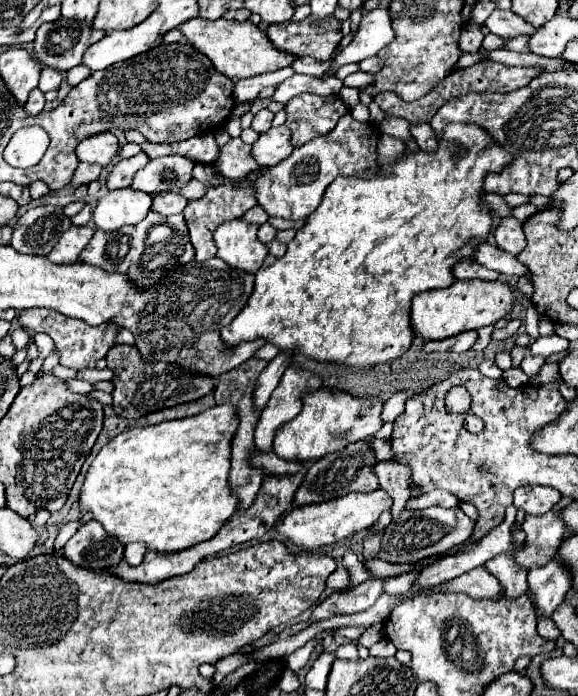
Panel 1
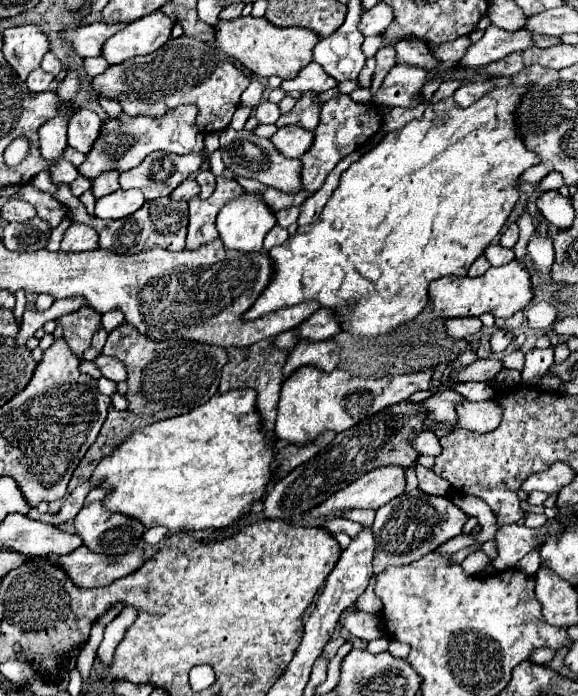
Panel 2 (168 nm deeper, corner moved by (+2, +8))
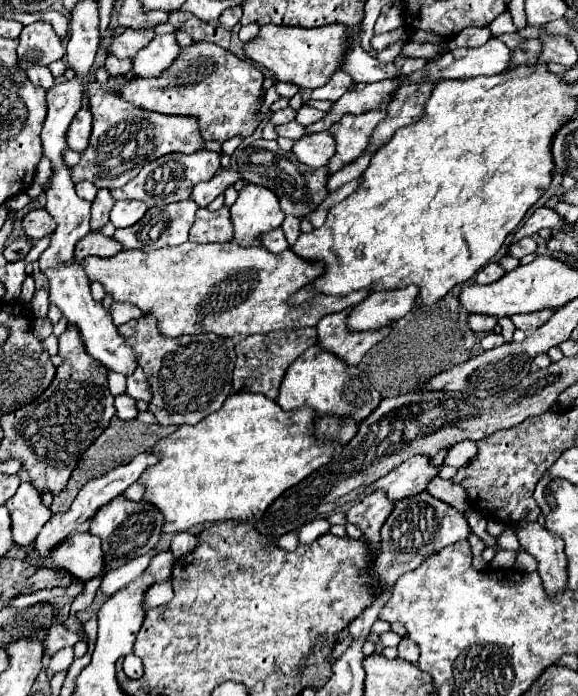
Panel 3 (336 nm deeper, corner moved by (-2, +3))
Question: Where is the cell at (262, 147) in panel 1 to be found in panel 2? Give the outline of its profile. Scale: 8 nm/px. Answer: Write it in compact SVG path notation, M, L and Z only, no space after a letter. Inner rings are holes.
M296 126L280 128L272 136L272 142L276 144L276 148L288 158L300 158L304 152L308 152L308 146L312 146L312 140L314 140L314 132L306 132Z

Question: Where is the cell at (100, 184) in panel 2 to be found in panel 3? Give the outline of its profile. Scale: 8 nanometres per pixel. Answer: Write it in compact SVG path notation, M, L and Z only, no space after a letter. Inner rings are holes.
M98 189L98 195L92 201L92 221L90 221L92 231L98 231L100 227L104 227L108 223L108 213L114 203L116 201L110 195L110 189Z

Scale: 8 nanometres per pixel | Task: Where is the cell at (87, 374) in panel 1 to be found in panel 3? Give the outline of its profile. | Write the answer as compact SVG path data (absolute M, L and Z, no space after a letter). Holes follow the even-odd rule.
M140 367L134 369L134 373L126 375L126 393L134 399L144 399L144 401L150 401L150 391L148 391L148 383L146 383L146 377L144 377L144 371Z

